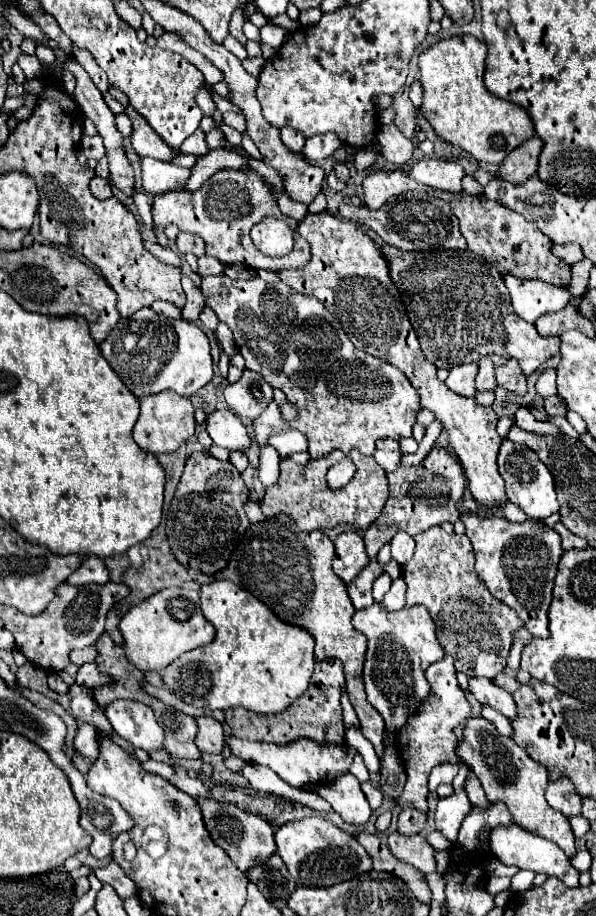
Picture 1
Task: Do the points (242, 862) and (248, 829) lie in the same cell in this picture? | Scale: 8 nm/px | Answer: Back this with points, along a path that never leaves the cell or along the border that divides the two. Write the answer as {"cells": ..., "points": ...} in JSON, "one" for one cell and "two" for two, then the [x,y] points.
{"cells":"one","points":[[246,845]]}

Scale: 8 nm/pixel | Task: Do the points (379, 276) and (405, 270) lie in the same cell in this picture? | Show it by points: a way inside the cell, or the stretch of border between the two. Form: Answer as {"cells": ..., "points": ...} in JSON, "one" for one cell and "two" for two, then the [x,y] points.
{"cells":"two","points":[[381,248],[383,256],[387,259],[389,265],[391,278],[401,293],[409,320],[417,333],[421,349]]}

